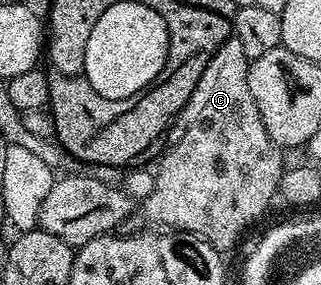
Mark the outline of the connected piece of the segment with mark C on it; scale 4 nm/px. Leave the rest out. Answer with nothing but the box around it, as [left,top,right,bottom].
[142,35,286,255]

